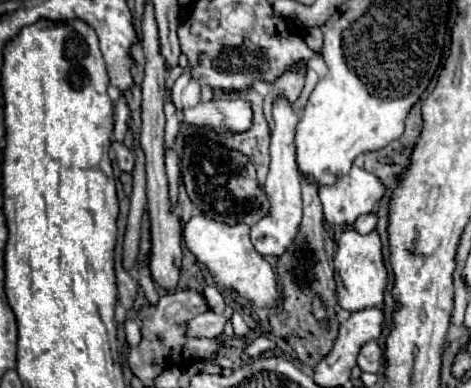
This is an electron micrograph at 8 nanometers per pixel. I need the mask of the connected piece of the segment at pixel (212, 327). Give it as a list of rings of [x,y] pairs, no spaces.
[[[205,311],[185,323],[185,335],[187,337],[217,337],[219,333],[223,333],[223,325],[227,317],[231,317],[231,311],[225,311],[223,315]]]

